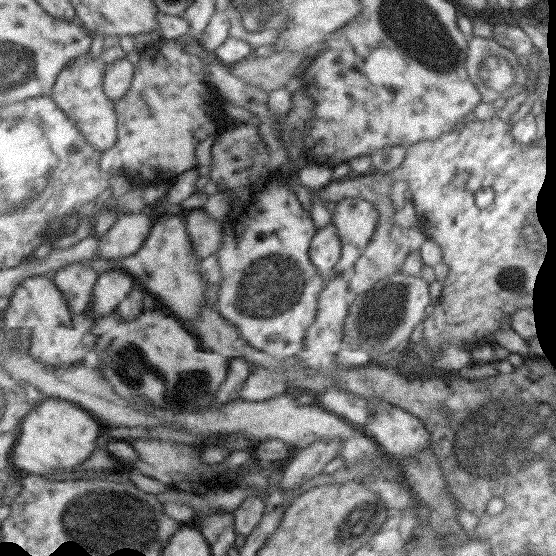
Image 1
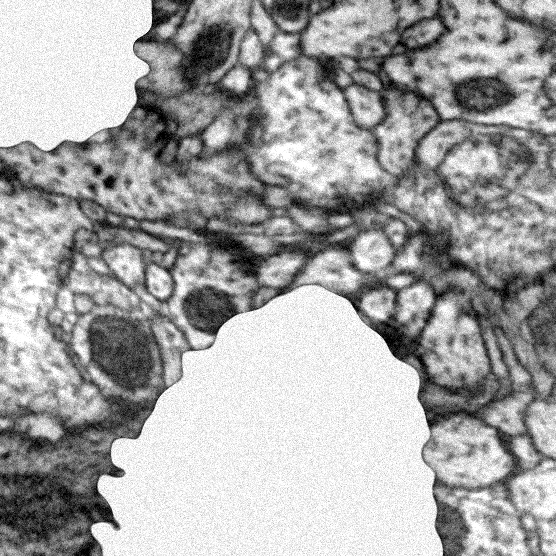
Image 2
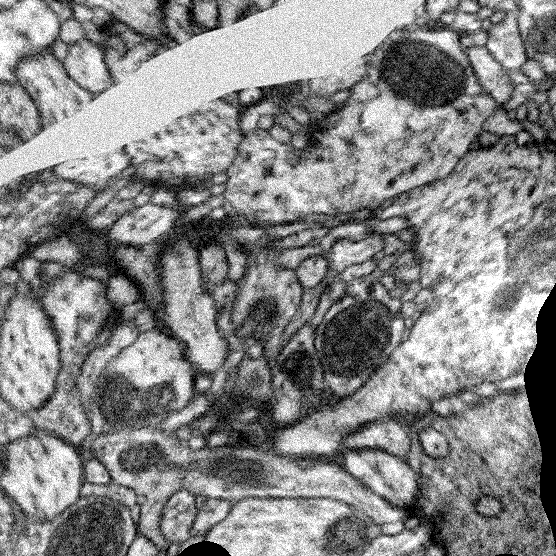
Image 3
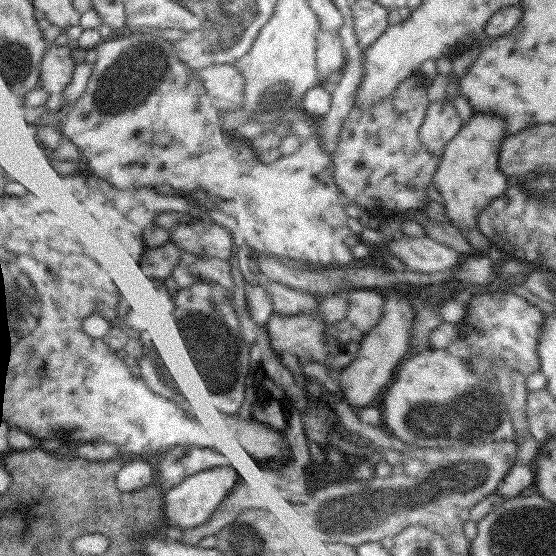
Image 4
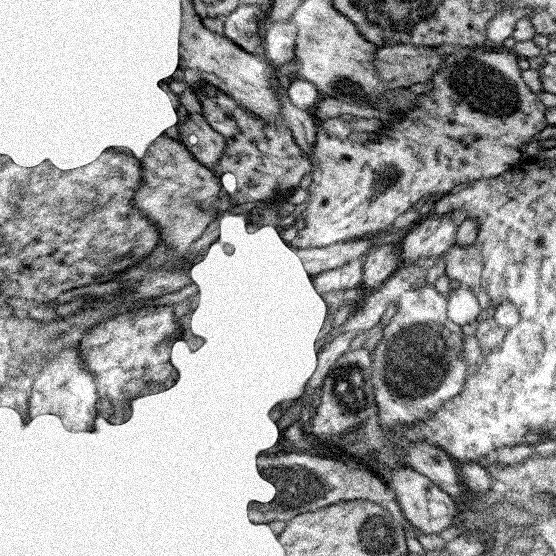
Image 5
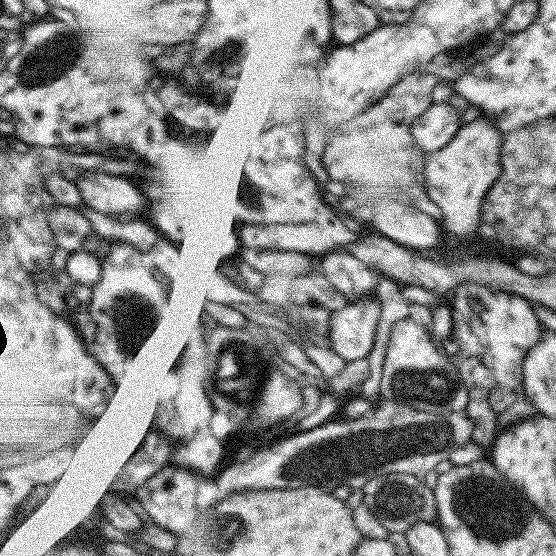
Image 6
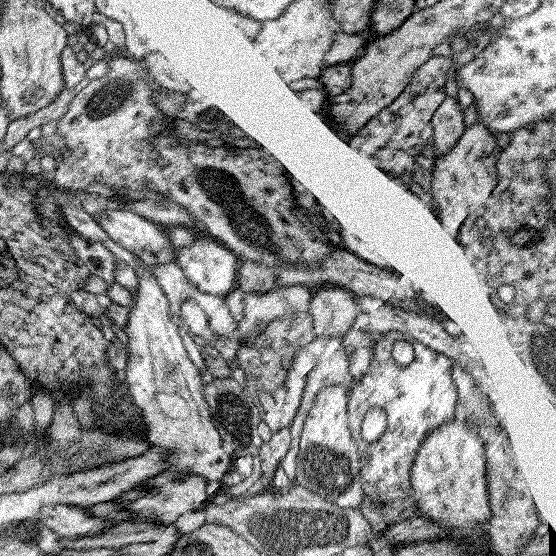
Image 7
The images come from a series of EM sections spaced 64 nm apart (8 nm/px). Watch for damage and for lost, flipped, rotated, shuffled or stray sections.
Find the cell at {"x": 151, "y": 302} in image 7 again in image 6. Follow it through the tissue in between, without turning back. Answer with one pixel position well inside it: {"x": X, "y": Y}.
{"x": 136, "y": 336}

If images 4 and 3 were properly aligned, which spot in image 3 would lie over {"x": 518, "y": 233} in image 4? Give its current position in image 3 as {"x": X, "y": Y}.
{"x": 41, "y": 215}

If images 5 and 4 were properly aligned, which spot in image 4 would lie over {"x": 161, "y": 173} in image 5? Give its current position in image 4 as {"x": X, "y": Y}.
{"x": 482, "y": 162}

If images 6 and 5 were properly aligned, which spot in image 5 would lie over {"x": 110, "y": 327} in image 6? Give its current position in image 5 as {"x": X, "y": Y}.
{"x": 443, "y": 365}

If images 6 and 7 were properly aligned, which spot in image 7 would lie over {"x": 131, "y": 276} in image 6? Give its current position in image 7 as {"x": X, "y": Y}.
{"x": 158, "y": 318}

